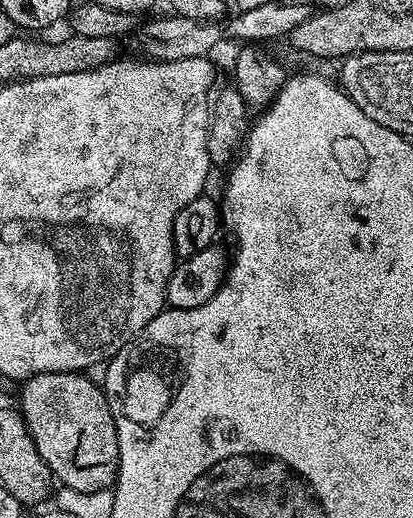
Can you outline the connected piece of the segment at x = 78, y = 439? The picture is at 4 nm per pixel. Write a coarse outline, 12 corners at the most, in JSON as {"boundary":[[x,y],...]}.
{"boundary":[[82,372],[25,379],[20,413],[61,485],[118,479],[106,391]]}

